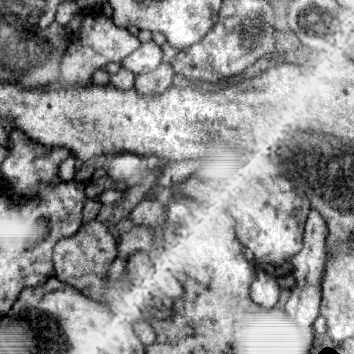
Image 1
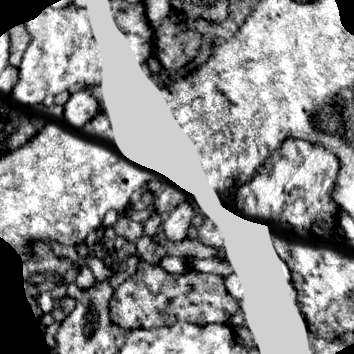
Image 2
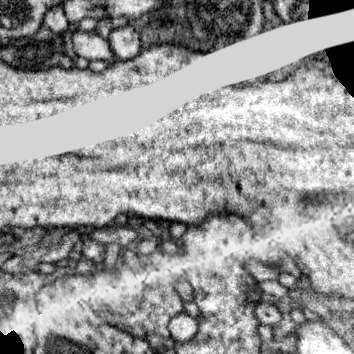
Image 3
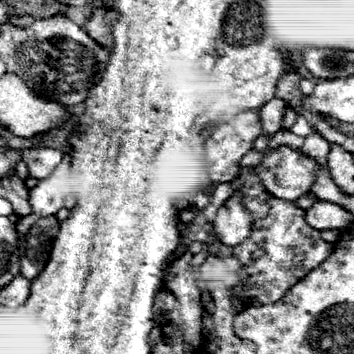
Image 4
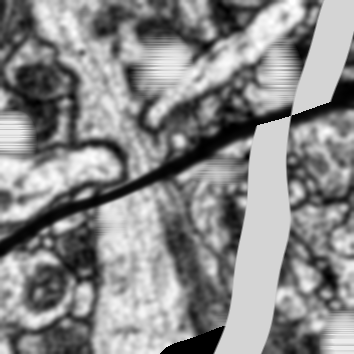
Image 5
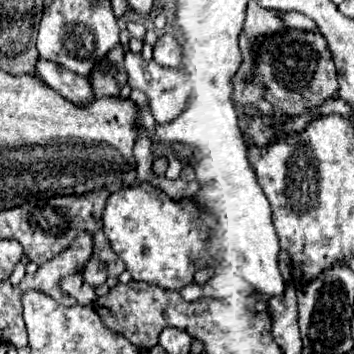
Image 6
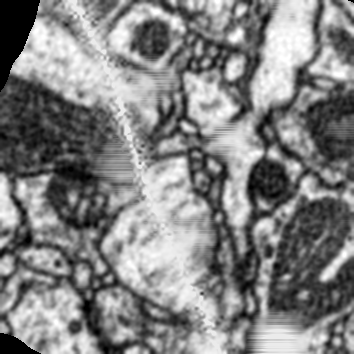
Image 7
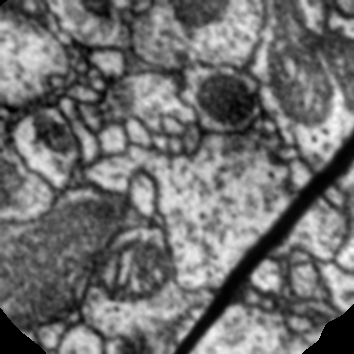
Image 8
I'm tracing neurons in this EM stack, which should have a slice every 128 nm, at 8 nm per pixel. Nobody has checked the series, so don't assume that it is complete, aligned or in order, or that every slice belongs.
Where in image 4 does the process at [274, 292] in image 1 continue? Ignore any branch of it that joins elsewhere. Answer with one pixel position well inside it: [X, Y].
[346, 173]

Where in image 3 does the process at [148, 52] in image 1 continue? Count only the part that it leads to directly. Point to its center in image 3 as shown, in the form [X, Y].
[125, 42]

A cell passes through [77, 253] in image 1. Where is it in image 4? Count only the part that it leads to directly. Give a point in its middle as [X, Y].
[281, 247]

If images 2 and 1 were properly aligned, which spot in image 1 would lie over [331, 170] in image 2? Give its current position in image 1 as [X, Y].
[300, 216]

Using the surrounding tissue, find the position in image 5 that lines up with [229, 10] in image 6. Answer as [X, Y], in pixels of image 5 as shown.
[13, 168]

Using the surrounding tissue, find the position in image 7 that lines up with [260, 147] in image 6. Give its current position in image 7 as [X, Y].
[277, 204]

